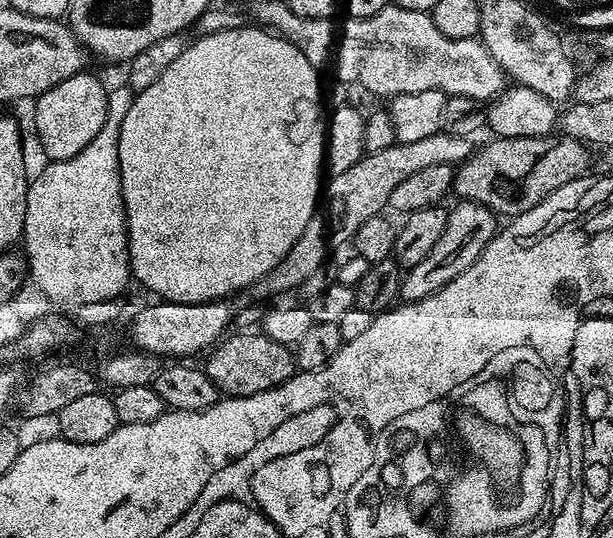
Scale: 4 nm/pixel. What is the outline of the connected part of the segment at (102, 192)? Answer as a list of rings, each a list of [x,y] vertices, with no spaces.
[[[111,87],[107,92],[107,112],[105,113],[105,125],[101,125],[101,130],[97,132],[97,137],[77,153],[77,157],[68,159],[57,159],[48,162],[48,167],[43,167],[39,172],[34,172],[27,188],[27,225],[25,228],[25,263],[29,268],[29,275],[35,278],[35,283],[39,286],[39,291],[47,299],[52,299],[55,303],[68,303],[71,309],[81,305],[92,304],[93,302],[109,301],[124,294],[127,282],[132,282],[131,262],[129,261],[129,249],[127,248],[127,218],[125,217],[125,205],[123,204],[123,194],[121,193],[121,169],[119,168],[119,130],[121,121],[125,121],[125,113],[129,113],[133,91],[131,87]]]

